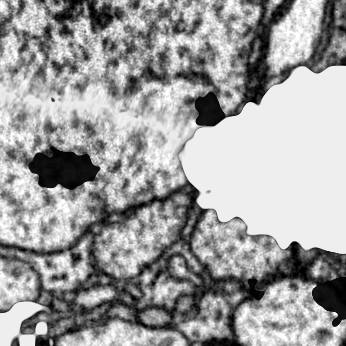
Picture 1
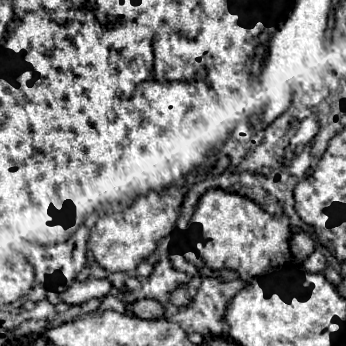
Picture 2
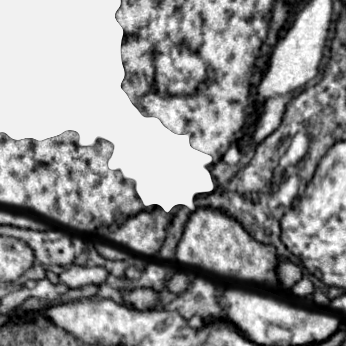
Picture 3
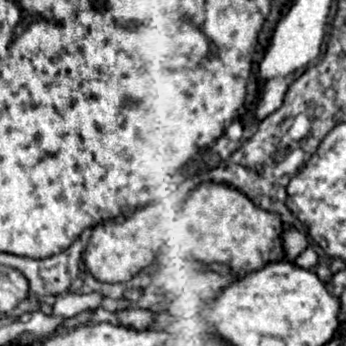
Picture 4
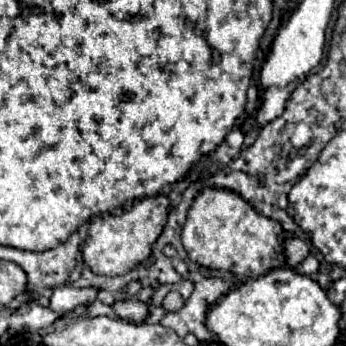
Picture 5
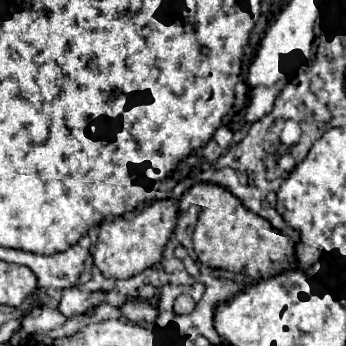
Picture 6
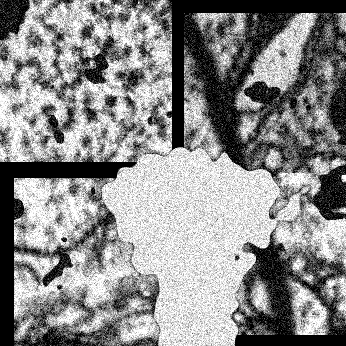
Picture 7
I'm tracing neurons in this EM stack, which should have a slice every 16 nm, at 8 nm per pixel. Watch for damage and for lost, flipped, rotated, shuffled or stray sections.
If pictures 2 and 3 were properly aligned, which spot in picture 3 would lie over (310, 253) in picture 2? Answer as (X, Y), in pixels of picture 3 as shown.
(298, 280)

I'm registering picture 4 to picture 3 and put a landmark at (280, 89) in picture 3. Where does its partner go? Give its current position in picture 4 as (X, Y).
(282, 68)

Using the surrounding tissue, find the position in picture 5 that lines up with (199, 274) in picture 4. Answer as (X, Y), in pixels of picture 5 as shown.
(204, 281)

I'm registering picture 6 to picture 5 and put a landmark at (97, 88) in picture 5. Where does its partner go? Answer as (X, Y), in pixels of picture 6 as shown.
(86, 85)

